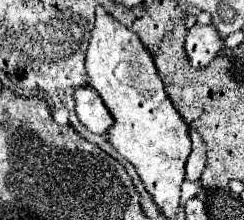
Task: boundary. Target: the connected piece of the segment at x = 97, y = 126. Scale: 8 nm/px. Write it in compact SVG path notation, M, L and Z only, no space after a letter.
M81 86L73 90L73 98L75 98L75 112L81 124L93 134L105 134L113 124L113 118L109 116L109 110L105 108L101 96L97 96L93 88Z

